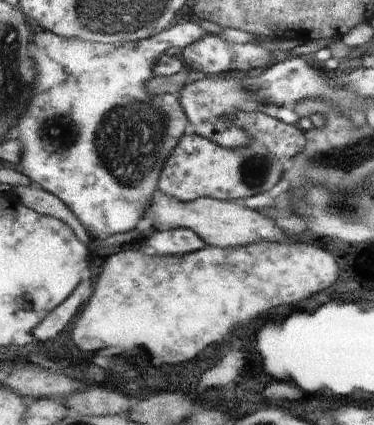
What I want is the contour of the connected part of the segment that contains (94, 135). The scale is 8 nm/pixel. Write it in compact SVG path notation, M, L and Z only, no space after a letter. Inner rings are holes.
M191 19L177 21L175 25L171 26L171 29L163 30L147 39L121 44L120 46L102 44L101 42L88 42L79 38L64 38L59 34L51 33L47 30L41 30L34 35L32 53L34 60L38 63L38 91L32 103L32 108L20 123L20 130L22 132L19 139L24 145L24 158L21 165L24 167L24 173L31 178L33 183L39 185L41 189L52 193L55 197L58 197L71 209L75 217L77 217L88 229L89 233L91 233L92 238L99 237L99 239L101 239L115 233L125 233L125 231L131 231L131 229L139 223L141 215L144 215L144 211L150 206L154 195L159 192L158 177L167 156L171 155L172 149L177 145L178 141L181 141L185 135L192 133L191 121L187 119L179 98L173 94L158 96L148 94L146 81L155 76L154 65L157 64L163 52L167 51L169 47L177 45L179 49L185 49L188 45L193 44L205 35L206 31L197 25L196 20ZM57 142L66 143L66 148L62 149L62 154L53 153L50 149L50 143Z

